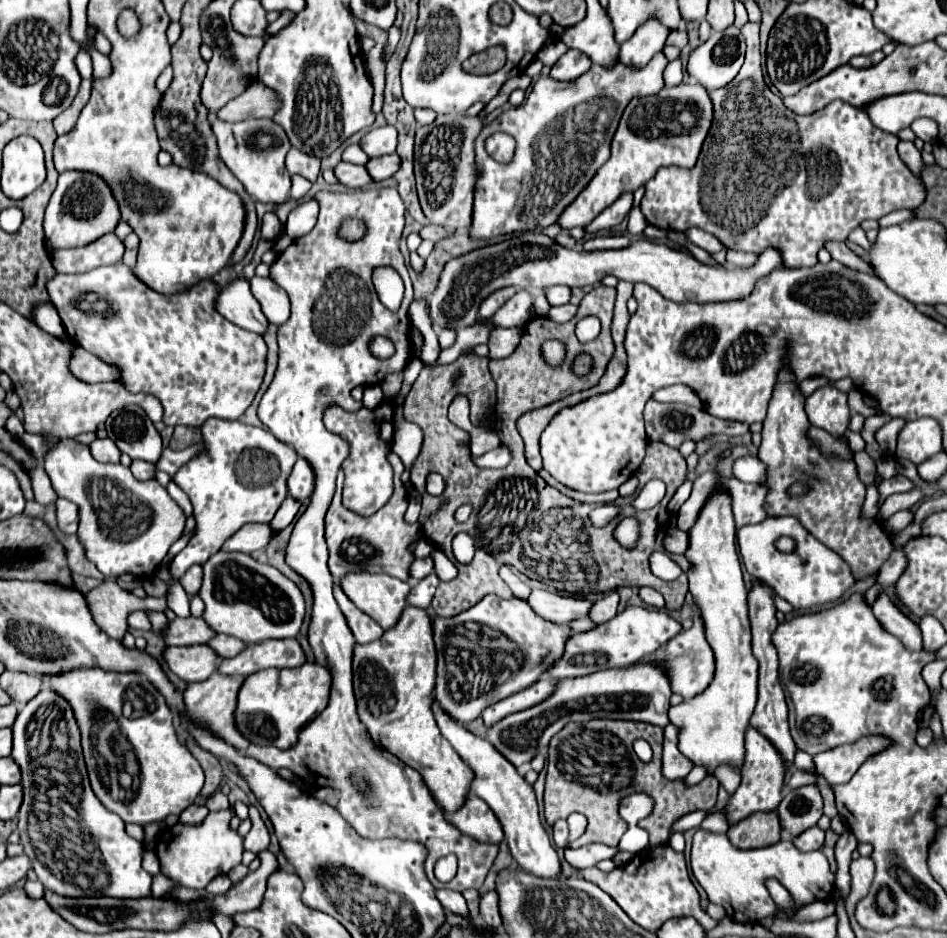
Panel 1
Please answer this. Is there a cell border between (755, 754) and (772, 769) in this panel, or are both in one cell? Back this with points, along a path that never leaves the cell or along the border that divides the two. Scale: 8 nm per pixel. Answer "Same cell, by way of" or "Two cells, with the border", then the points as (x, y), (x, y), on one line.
Same cell, by way of (769, 758)

